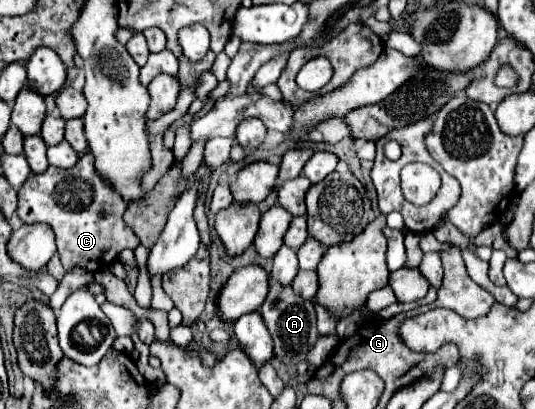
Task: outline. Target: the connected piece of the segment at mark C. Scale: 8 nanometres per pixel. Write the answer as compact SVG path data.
M85 152L73 168L49 166L41 174L31 174L19 188L17 214L25 224L43 222L53 228L65 270L81 264L89 272L97 272L111 266L121 250L139 246L137 236L123 222L125 208L123 198L95 174L91 152Z

